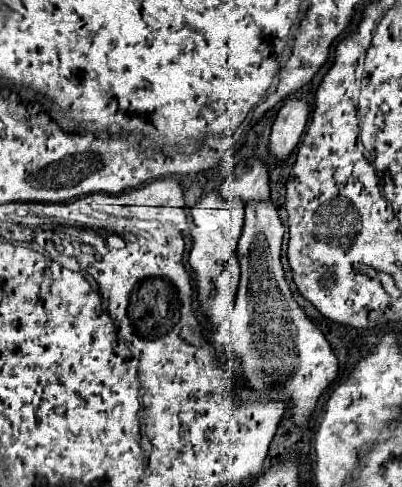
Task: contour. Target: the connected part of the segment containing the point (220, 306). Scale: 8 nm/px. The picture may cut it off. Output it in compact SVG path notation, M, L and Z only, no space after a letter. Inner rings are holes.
M219 190L205 192L201 200L191 208L193 216L193 250L189 254L189 264L195 272L195 280L199 286L199 302L209 316L211 324L217 328L219 322L233 310L237 286L239 286L239 262L237 262L237 242L243 228L243 210L239 214L239 202L237 198L231 198L231 202L219 198ZM201 208L233 208L233 210L201 210Z

